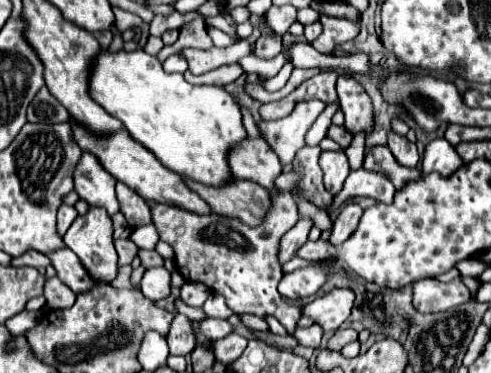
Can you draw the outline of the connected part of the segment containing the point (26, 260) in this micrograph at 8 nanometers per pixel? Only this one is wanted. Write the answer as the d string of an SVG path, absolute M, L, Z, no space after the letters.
M29 249L27 253L23 253L21 257L17 257L17 259L13 259L13 263L11 265L15 265L15 267L19 267L19 265L29 265L29 267L35 267L35 269L45 269L47 265L49 265L49 257L45 255L45 253L37 253L35 249Z

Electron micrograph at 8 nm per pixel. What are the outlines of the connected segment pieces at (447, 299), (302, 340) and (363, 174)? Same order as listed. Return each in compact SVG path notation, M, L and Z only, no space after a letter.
M425 279L415 285L417 287L413 287L413 305L423 313L437 311L435 309L437 305L439 305L439 311L445 311L449 307L463 305L471 299L469 289L461 283L461 279L455 279L449 283L441 283L437 279Z
M311 325L311 327L307 327L307 329L297 329L297 331L289 333L289 335L291 335L299 345L315 349L315 347L319 345L319 341L321 341L323 331L321 331L319 325Z
M357 169L357 171L351 171L341 193L335 195L333 199L333 205L329 207L329 213L333 213L339 205L343 205L345 201L353 199L353 197L359 197L359 195L365 195L365 197L371 197L375 201L383 201L383 203L391 203L393 201L393 183L389 181L389 177L385 177L385 173L373 173L369 169Z

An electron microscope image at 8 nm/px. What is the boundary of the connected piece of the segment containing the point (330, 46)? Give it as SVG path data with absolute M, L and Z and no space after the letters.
M321 15L321 25L323 25L323 33L321 37L317 37L311 45L321 51L321 53L333 53L333 49L349 39L353 39L359 33L359 25L351 23L347 19L337 19L337 17L329 17L329 15Z

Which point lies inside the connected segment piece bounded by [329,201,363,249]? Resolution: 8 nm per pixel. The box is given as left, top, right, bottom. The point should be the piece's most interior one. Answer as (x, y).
(345, 223)

